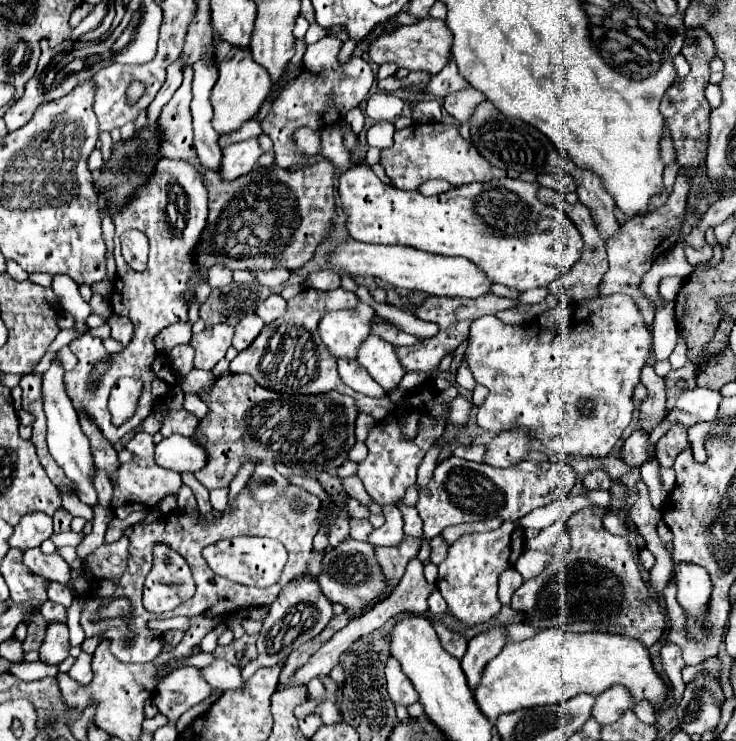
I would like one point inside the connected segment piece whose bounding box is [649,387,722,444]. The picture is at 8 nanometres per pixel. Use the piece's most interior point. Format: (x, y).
(693, 406)

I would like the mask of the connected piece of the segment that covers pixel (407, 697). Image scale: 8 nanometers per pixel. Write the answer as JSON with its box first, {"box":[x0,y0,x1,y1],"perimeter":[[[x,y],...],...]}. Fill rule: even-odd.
{"box":[386,657,418,707],"perimeter":[[[390,657],[386,663],[386,691],[388,691],[388,697],[392,699],[394,705],[410,707],[412,703],[418,701],[410,679],[404,677],[404,673],[394,657]]]}

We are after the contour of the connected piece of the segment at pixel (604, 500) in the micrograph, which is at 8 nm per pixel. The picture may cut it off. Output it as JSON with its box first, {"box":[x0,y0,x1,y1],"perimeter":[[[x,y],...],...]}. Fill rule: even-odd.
{"box":[584,489,610,507],"perimeter":[[[584,489],[584,493],[588,495],[590,505],[600,505],[600,507],[604,507],[604,505],[610,503],[610,493],[608,493],[608,491],[588,491],[588,489]]]}

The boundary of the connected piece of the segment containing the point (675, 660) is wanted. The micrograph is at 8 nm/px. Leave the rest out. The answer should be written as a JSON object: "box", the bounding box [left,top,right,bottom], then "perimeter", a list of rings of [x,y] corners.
{"box":[662,643,686,703],"perimeter":[[[666,643],[662,647],[662,665],[669,680],[671,696],[674,702],[678,703],[684,693],[684,687],[686,687],[682,679],[682,669],[686,667],[684,657],[682,657],[682,649],[674,643]]]}

